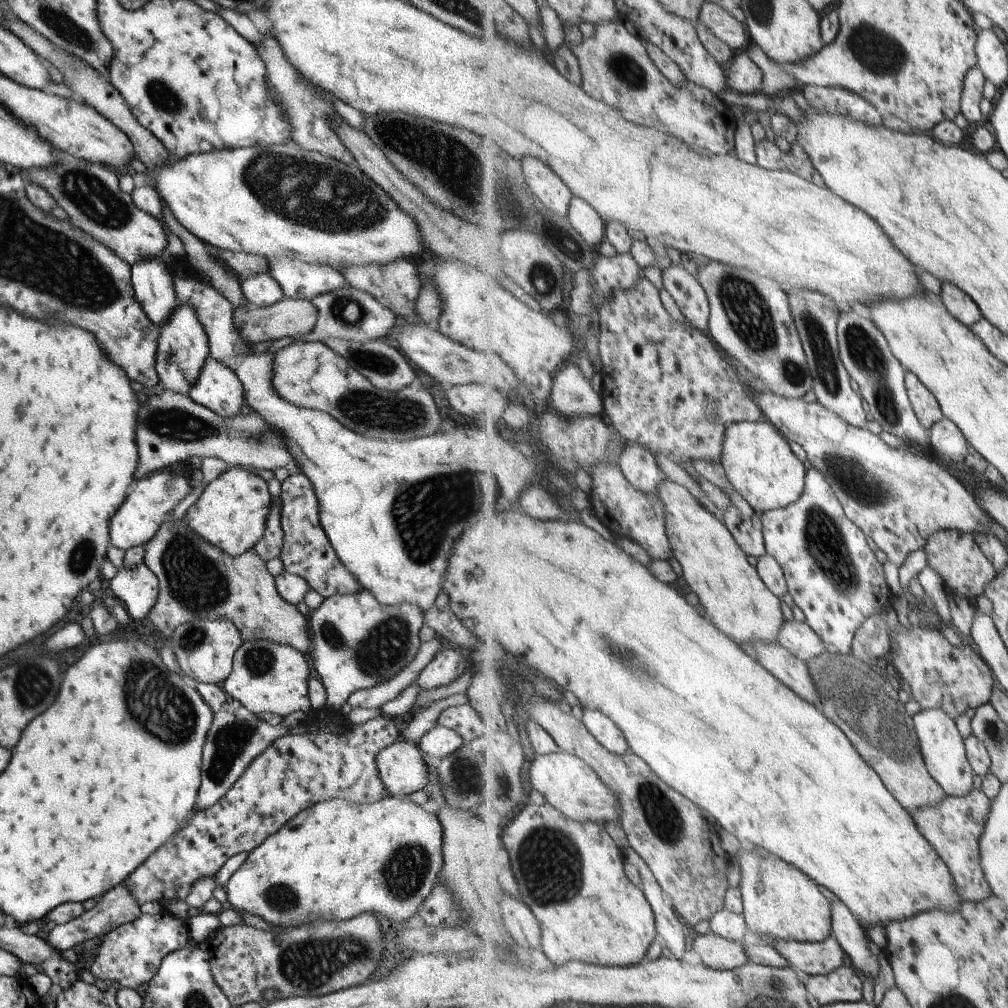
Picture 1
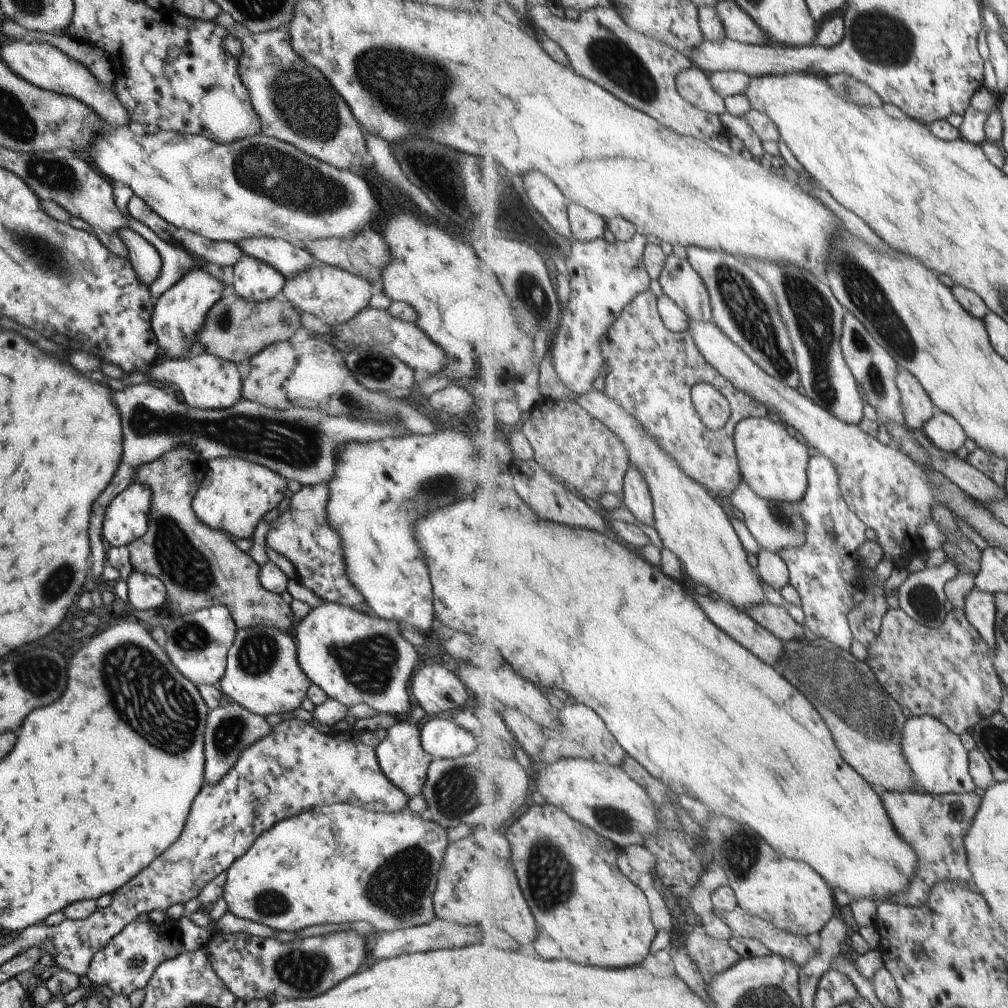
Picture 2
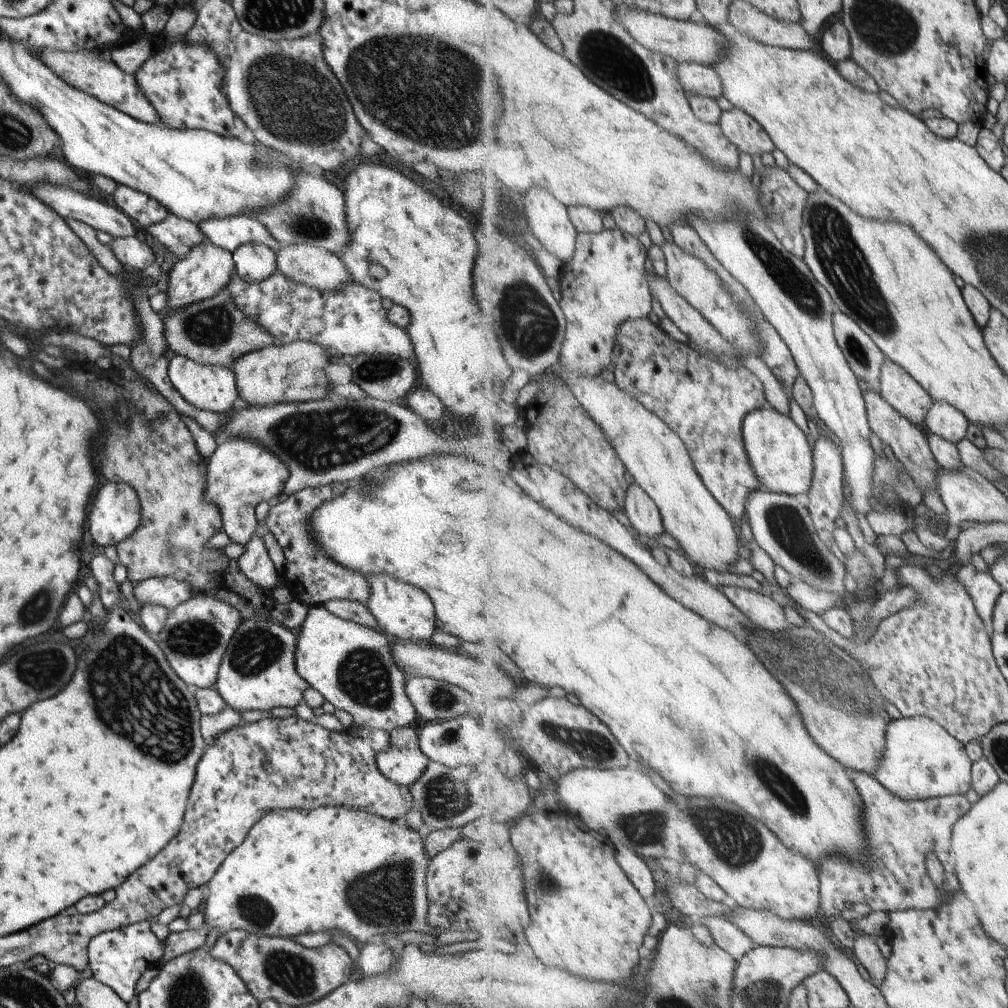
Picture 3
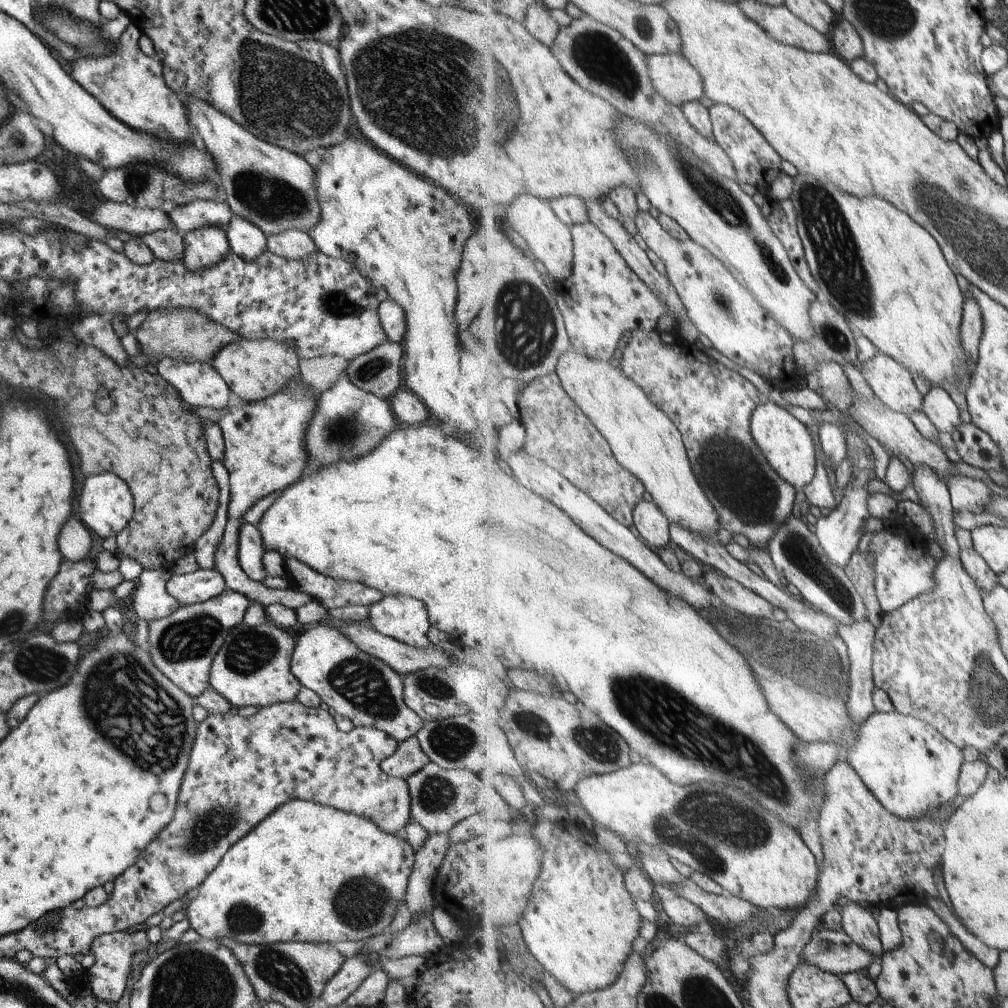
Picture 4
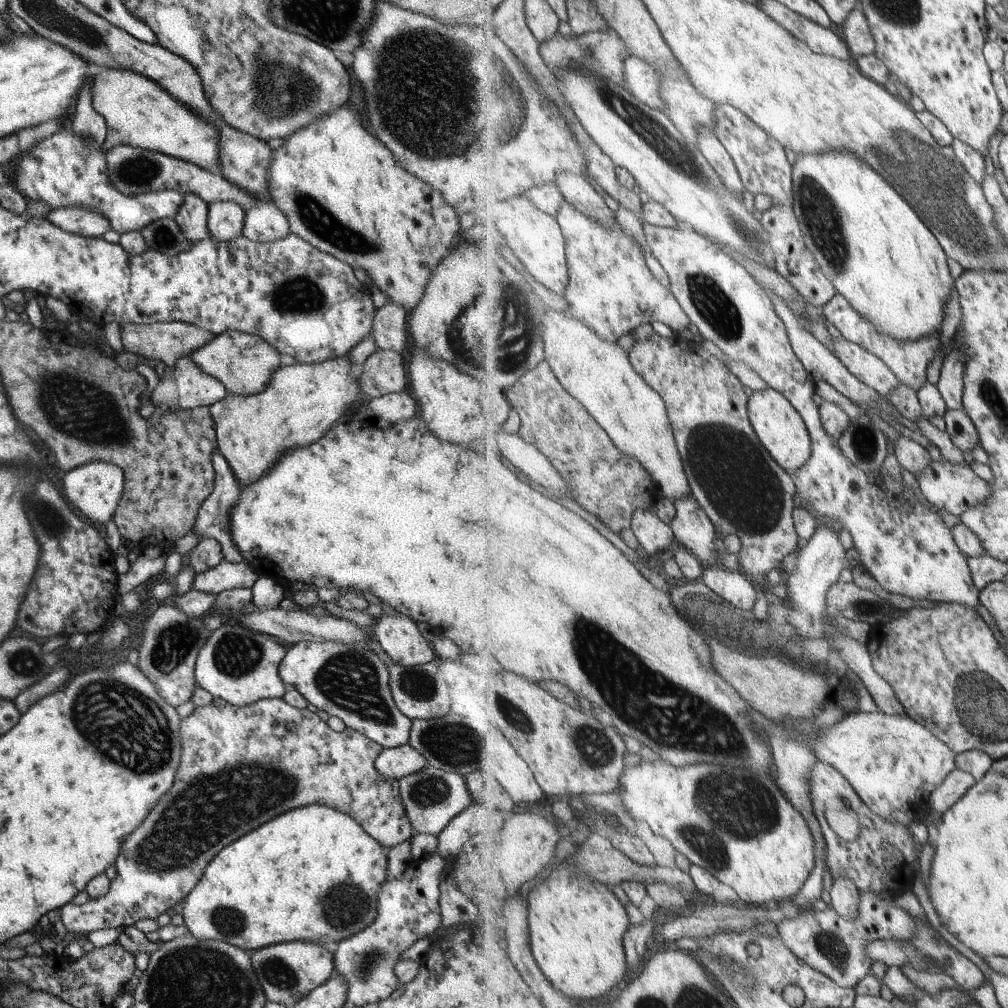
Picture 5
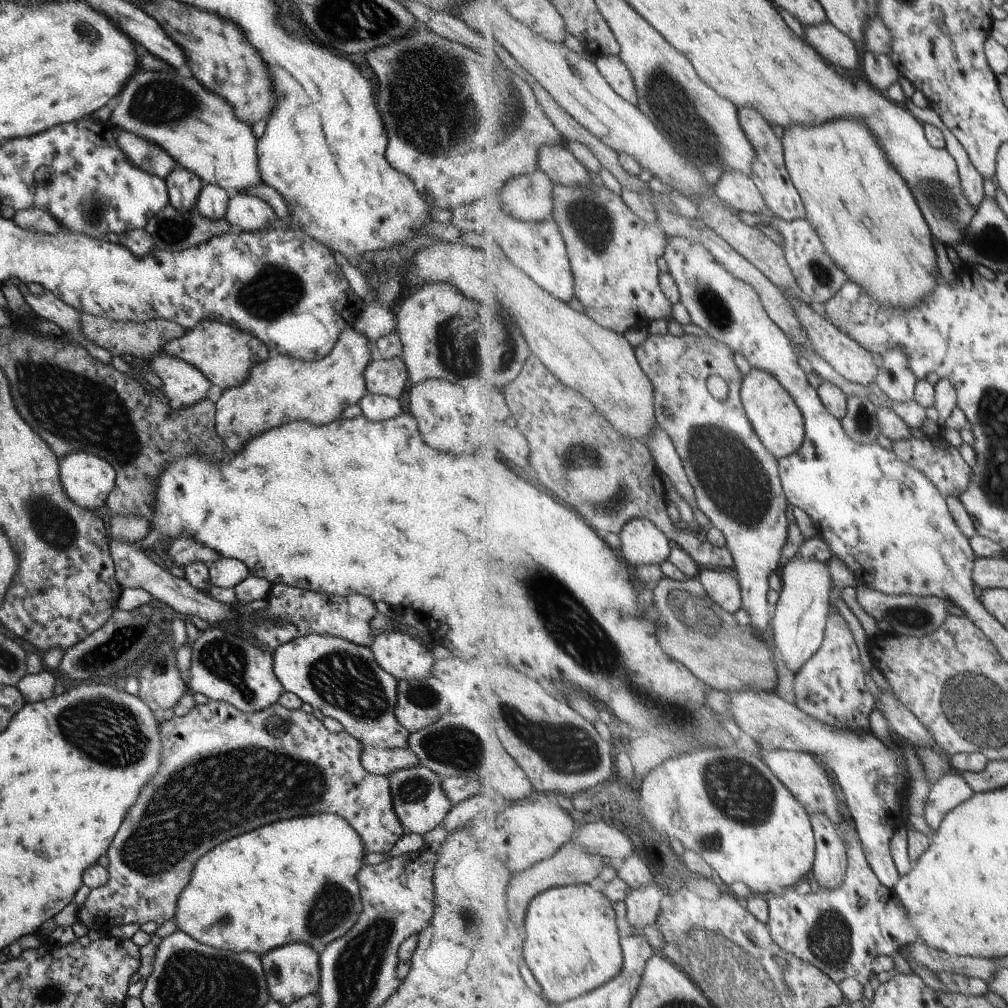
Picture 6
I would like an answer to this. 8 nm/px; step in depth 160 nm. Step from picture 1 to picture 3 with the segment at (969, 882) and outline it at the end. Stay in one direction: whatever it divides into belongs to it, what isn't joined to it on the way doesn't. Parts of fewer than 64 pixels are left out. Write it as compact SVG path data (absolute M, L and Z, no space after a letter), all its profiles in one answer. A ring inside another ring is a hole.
M852 772L852 779L854 783L857 785L858 791L861 793L863 797L864 807L866 808L864 814L864 823L866 824L866 831L868 832L868 841L872 846L872 854L870 857L874 858L874 862L871 865L865 865L864 863L855 863L854 861L849 861L846 857L842 855L834 855L833 857L828 857L821 868L819 869L821 888L822 888L822 903L820 908L820 920L824 916L837 916L843 912L843 907L845 904L857 904L857 903L865 903L872 906L872 910L882 910L886 913L890 911L898 910L909 910L909 909L934 909L938 907L938 904L946 899L947 892L954 894L955 891L958 891L962 888L960 885L960 880L955 872L955 860L953 860L952 848L953 848L953 836L954 836L954 826L961 820L971 809L973 804L967 800L967 796L965 795L957 795L957 796L948 796L948 797L935 797L932 799L923 799L923 800L914 800L908 801L894 795L888 788L885 788L883 784L881 784L873 775L868 775L864 772ZM931 854L936 854L939 857L939 860L942 862L943 868L947 872L947 884L943 887L939 887L934 883L934 880L930 877L930 872L928 871L927 859Z

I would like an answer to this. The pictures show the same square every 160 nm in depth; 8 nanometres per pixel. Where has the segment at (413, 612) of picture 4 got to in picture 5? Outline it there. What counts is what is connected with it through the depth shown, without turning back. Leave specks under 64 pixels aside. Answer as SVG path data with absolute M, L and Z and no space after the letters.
M405 614L382 615L371 627L375 641L387 660L405 668L429 663L434 657L430 644L419 634L415 621Z

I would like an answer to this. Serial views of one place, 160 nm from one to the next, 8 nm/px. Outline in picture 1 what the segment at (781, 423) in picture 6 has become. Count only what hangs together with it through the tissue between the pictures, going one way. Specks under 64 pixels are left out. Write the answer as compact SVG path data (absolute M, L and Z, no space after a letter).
M766 418L758 422L746 421L733 424L727 430L725 448L723 448L723 460L720 468L724 470L731 480L731 484L737 488L749 505L760 514L771 510L786 508L802 498L806 488L807 468L797 458L797 454L791 450L791 444L787 442L782 433Z

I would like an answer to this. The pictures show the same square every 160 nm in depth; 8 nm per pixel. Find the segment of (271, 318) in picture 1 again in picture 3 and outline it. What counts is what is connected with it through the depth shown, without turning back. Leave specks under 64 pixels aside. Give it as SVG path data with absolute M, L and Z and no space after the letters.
M223 287L217 294L201 302L190 304L176 311L167 309L164 321L164 337L168 348L196 363L230 367L232 362L267 345L275 344L272 336L249 315L244 315L232 302L228 290Z

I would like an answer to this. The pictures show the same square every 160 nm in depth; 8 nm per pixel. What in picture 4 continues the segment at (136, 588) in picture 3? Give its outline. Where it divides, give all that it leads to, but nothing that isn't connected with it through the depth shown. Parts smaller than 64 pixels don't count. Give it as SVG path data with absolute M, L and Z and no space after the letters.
M197 569L186 574L171 574L164 587L181 605L190 605L217 596L226 584L215 569Z

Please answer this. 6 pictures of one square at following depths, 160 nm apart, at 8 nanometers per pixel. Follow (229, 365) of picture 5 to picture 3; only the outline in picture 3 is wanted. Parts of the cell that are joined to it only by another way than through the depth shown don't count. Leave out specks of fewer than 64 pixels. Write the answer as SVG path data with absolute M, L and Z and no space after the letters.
M311 341L267 345L236 358L230 368L234 374L238 401L249 407L277 403L302 403L332 396L324 367L331 360L328 350Z

